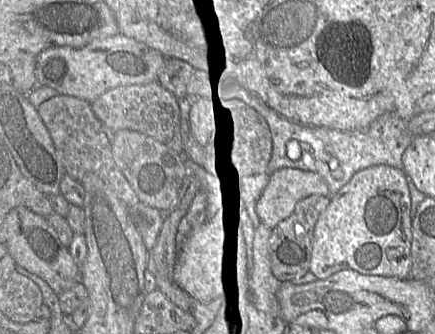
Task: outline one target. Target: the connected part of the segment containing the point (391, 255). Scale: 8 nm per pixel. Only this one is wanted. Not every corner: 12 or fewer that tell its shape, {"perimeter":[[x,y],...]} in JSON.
{"perimeter":[[357,171],[320,213],[310,272],[407,279],[405,172]]}

